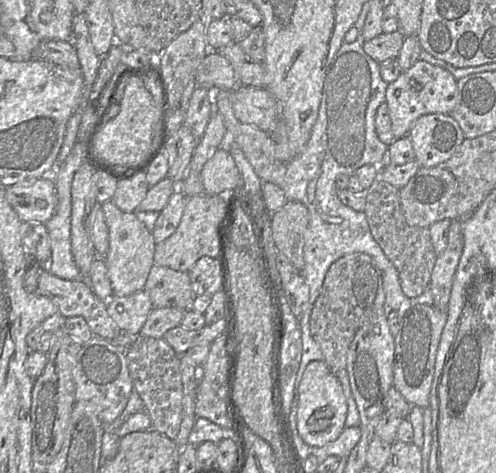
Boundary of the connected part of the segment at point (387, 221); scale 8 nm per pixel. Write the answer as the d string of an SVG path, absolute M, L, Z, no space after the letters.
M376 179L365 192L367 217L373 238L379 244L386 257L392 262L399 274L403 293L408 298L421 296L430 284L435 266L435 253L429 228L410 225L402 211L400 189L380 179Z

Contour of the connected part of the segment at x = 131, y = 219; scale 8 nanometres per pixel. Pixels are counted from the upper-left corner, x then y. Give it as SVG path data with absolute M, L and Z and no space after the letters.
M111 200L101 204L109 233L109 249L104 257L113 295L129 296L144 289L150 269L154 265L156 242L152 232L139 221L134 212L120 210Z

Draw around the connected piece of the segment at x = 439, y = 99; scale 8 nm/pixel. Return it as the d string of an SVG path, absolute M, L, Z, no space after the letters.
M418 59L386 87L386 103L395 139L408 135L414 122L426 114L450 114L457 103L457 80L446 69Z

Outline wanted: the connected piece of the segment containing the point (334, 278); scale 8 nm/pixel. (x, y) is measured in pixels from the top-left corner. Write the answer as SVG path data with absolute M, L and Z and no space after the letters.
M361 252L347 254L329 267L310 316L310 332L320 346L324 362L336 373L347 370L347 355L357 330L369 316L388 314L383 274L374 259Z

